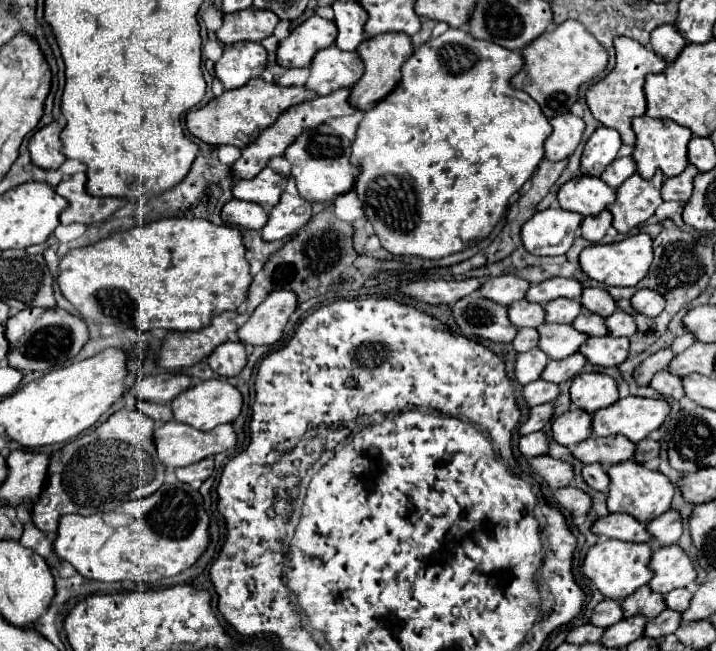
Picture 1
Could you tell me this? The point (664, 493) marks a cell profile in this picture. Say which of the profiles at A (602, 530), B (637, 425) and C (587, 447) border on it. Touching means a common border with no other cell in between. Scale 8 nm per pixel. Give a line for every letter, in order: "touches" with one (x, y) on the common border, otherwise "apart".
A: touches (629, 515)
B: apart
C: touches (620, 462)

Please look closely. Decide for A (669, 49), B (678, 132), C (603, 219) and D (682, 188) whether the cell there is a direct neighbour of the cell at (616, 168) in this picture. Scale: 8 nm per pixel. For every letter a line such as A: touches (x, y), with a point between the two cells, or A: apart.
A: apart
B: touches (634, 163)
C: apart
D: apart

